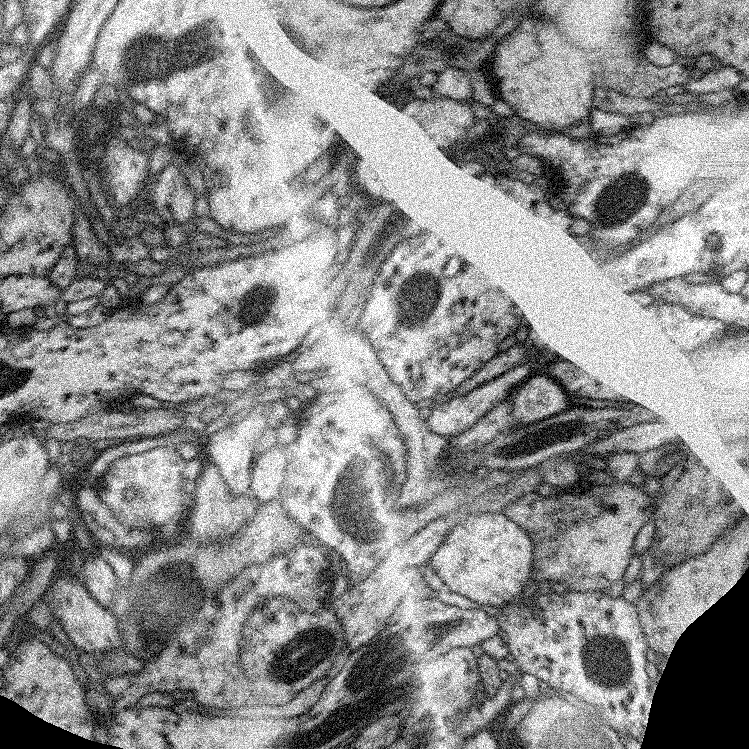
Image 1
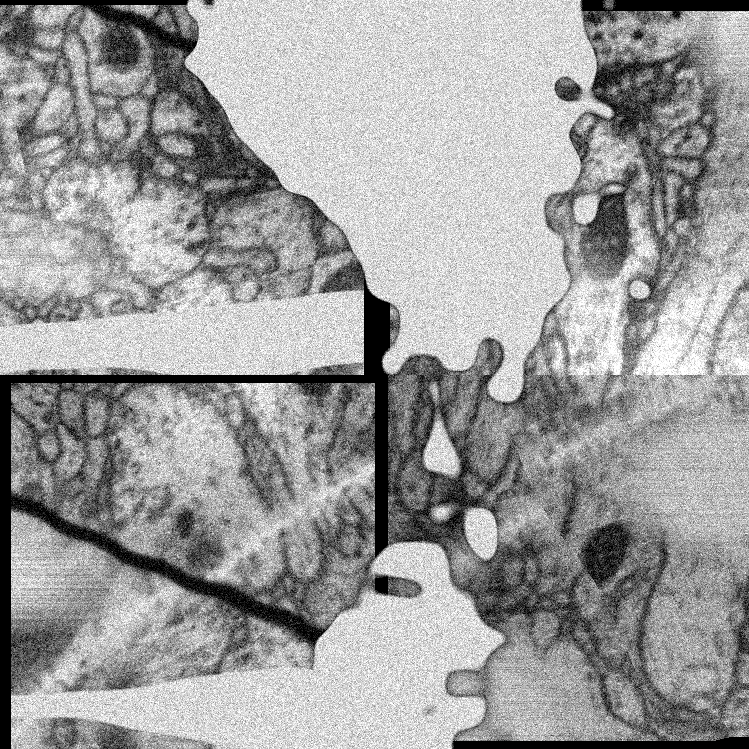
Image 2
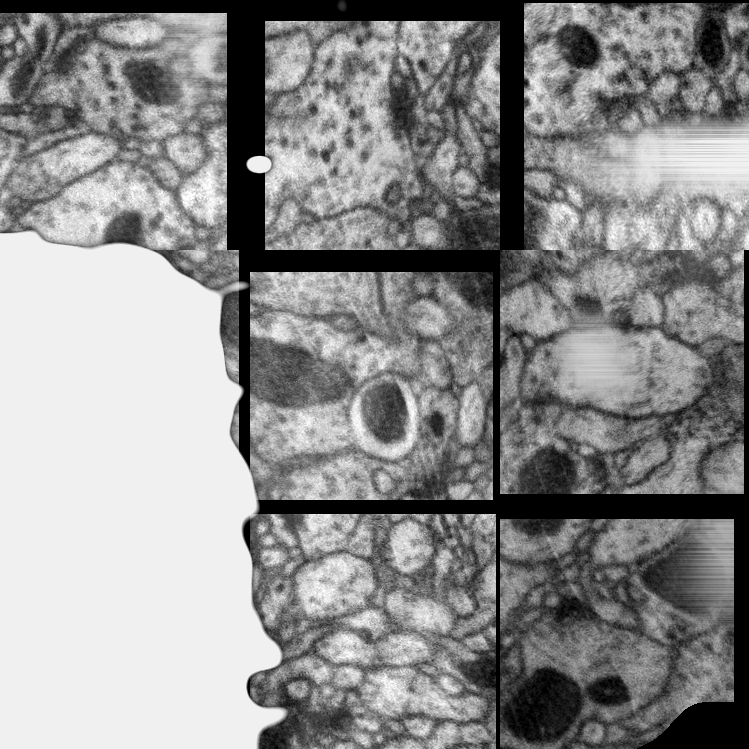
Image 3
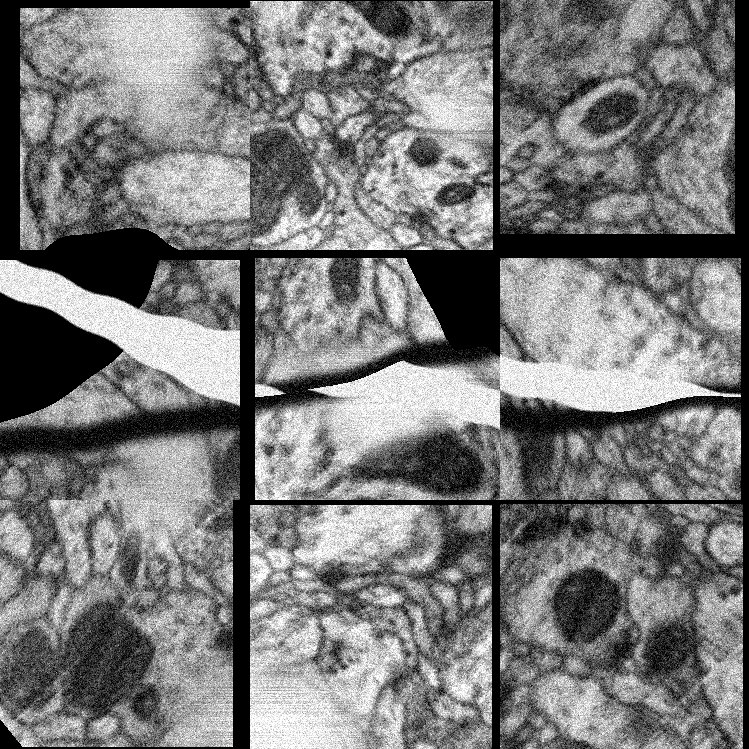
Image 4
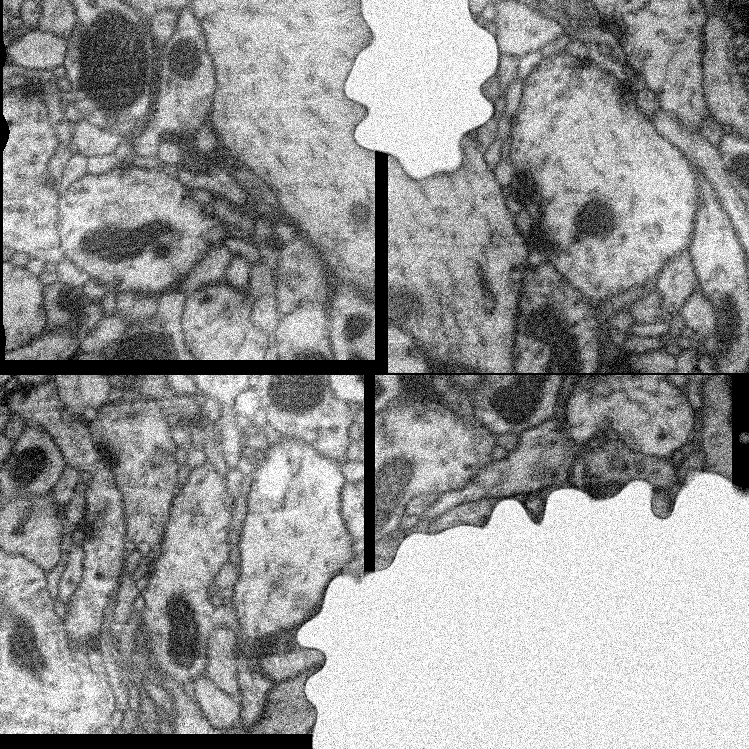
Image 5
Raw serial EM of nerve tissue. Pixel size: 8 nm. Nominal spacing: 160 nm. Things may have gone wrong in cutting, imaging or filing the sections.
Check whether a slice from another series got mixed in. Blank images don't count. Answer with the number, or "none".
1

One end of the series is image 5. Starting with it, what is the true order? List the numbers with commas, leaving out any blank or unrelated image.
5, 2, 3, 4

